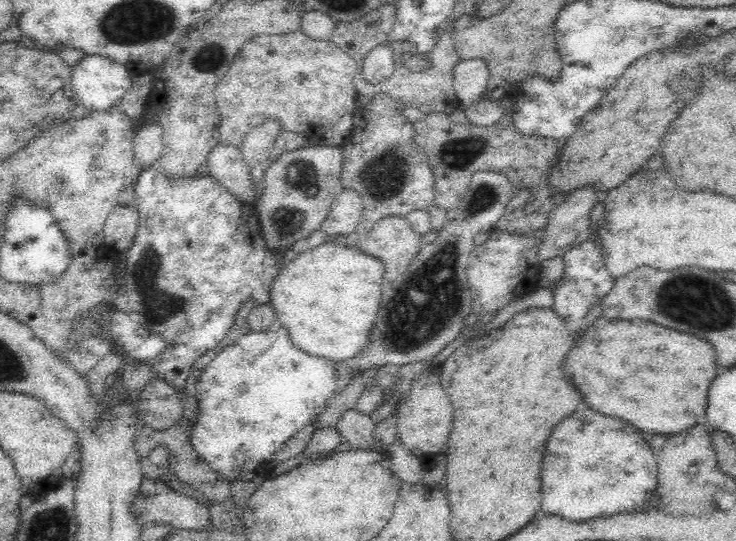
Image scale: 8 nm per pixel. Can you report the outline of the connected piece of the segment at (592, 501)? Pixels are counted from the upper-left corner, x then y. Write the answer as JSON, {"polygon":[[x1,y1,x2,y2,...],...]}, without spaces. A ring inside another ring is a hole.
{"polygon":[[580,404,576,414,564,418,556,424,548,438,550,462,544,462,542,470,542,514,556,515,570,522,586,522,595,518,612,516,620,513,633,513,644,508,646,500,657,491,657,460,646,438,628,422,618,418,608,418,586,404]]}

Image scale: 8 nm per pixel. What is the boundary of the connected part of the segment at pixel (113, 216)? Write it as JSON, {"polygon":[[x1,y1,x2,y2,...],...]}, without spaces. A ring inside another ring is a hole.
{"polygon":[[116,205,106,217,103,233,105,244,125,251,132,246,139,227,139,214,135,205]]}

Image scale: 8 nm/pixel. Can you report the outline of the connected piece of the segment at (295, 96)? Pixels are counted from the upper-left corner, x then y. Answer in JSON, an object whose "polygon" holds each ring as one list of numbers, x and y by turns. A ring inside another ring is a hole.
{"polygon":[[301,30,283,35,260,35,246,41,235,56,229,72,219,78,214,92,214,100,220,112,220,134,222,142,240,146,242,139,250,128,250,118,262,114,268,119,278,118,280,129,288,132,300,132,306,136,321,136,325,130,332,128,346,113,355,109,354,98,358,93,355,87,357,63,342,52,334,43,315,41]]}

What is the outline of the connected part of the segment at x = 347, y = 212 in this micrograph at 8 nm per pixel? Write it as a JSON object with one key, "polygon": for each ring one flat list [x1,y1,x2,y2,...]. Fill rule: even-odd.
{"polygon":[[343,189,334,199,321,230,328,238,334,235,352,234,362,220,363,210,362,197,355,190]]}

